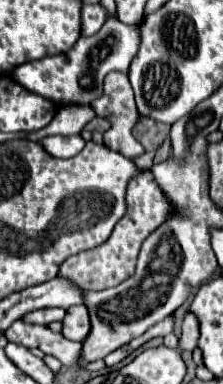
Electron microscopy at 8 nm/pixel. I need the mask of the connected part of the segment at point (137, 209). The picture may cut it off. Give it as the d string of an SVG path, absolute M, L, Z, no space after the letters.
M147 171L147 173L137 175L127 187L127 213L115 225L111 237L91 251L83 251L79 255L69 257L61 265L61 275L75 281L77 285L83 285L83 289L97 289L99 291L99 289L109 289L109 287L119 285L121 281L125 281L127 277L133 275L137 253L139 253L143 239L169 217L169 211L171 211L169 201L165 199L161 189L157 187L153 173Z

